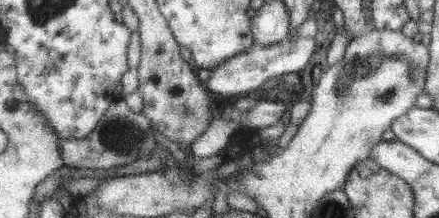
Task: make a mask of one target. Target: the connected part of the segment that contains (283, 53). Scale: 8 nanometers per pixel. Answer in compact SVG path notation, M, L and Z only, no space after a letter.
M298 37L286 38L284 41L276 44L262 46L254 44L248 52L240 53L232 57L230 61L224 61L218 69L211 71L206 86L212 92L225 96L226 99L231 97L246 96L249 91L254 91L262 87L268 79L284 77L293 77L298 75L307 65L312 52L314 51L314 38Z

